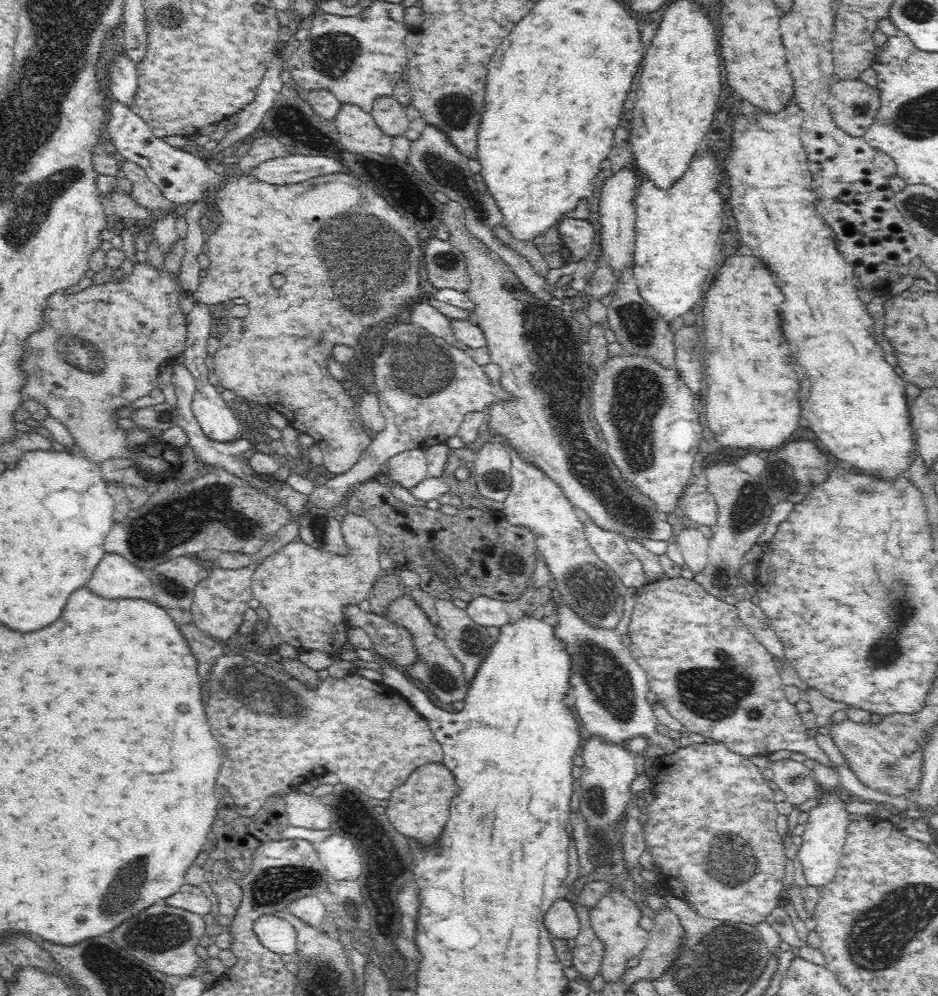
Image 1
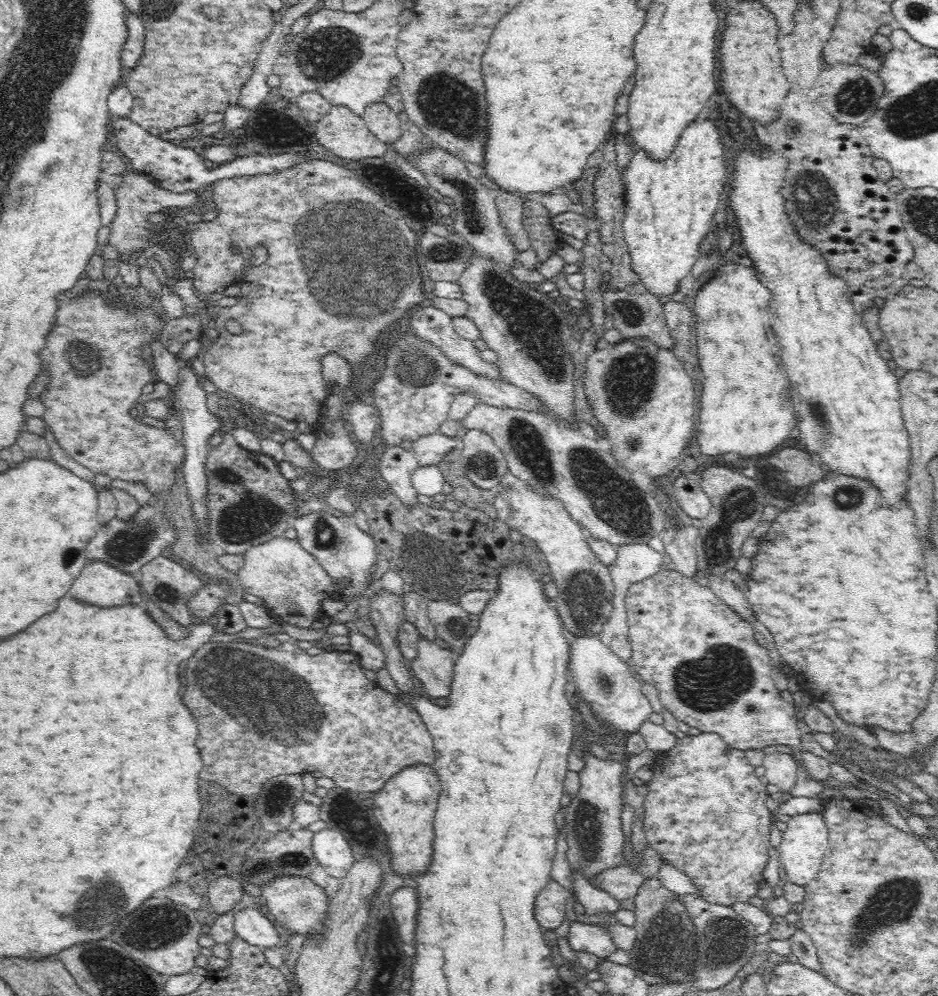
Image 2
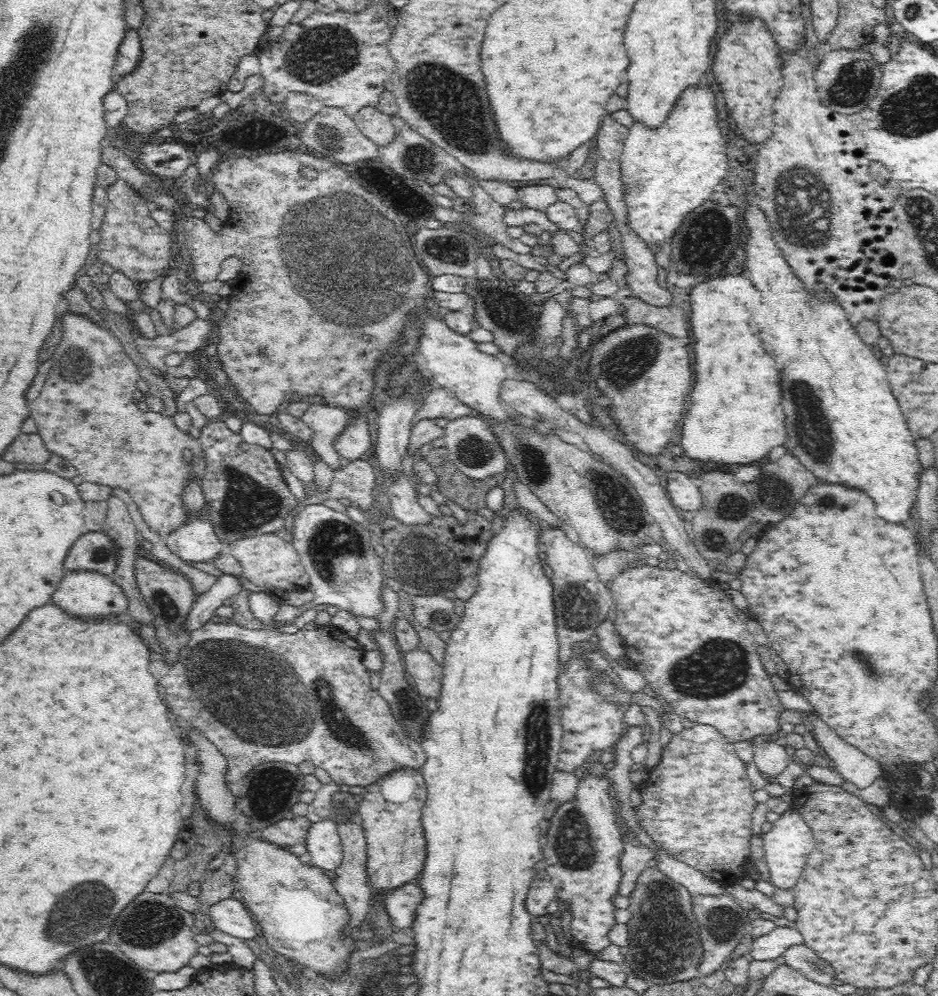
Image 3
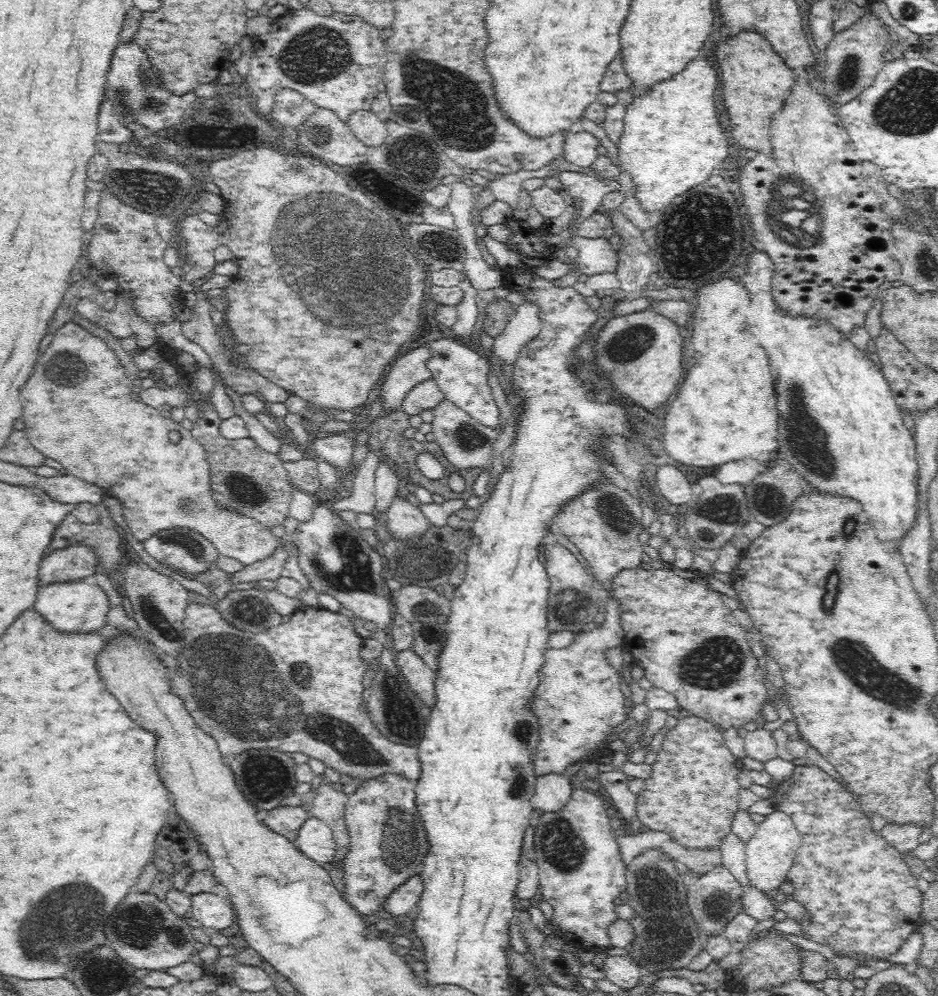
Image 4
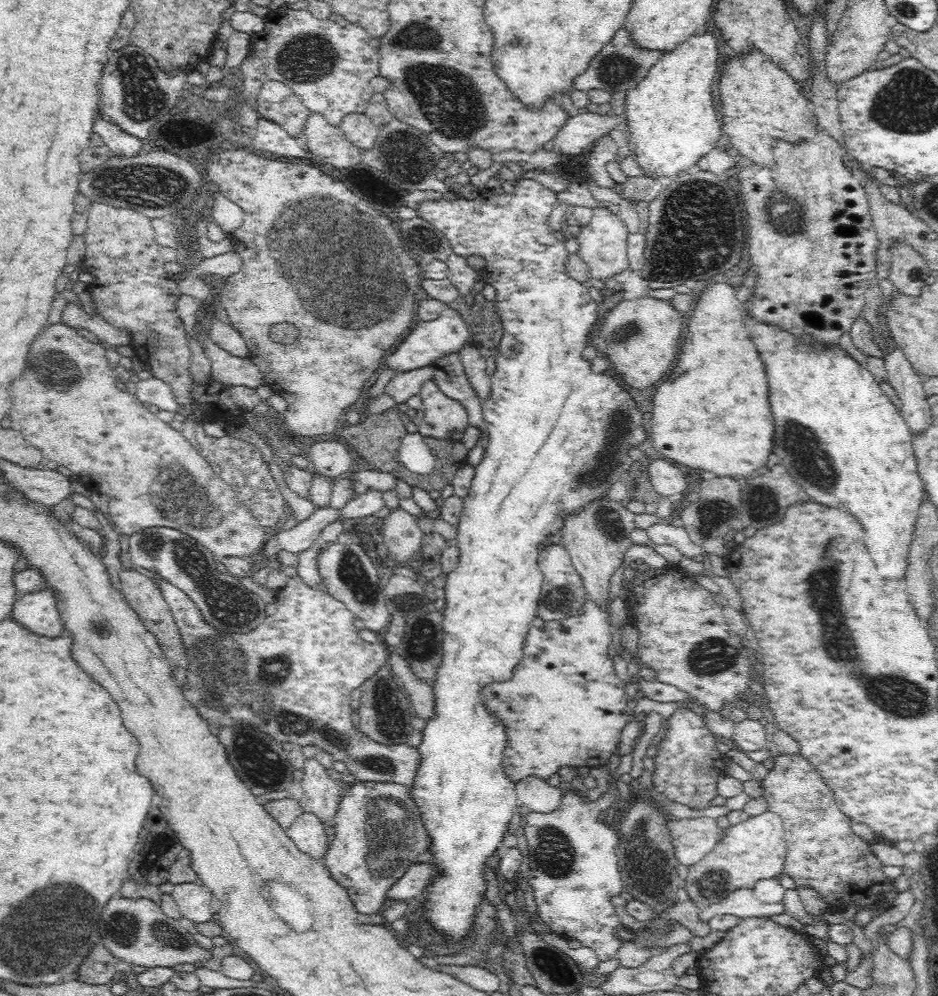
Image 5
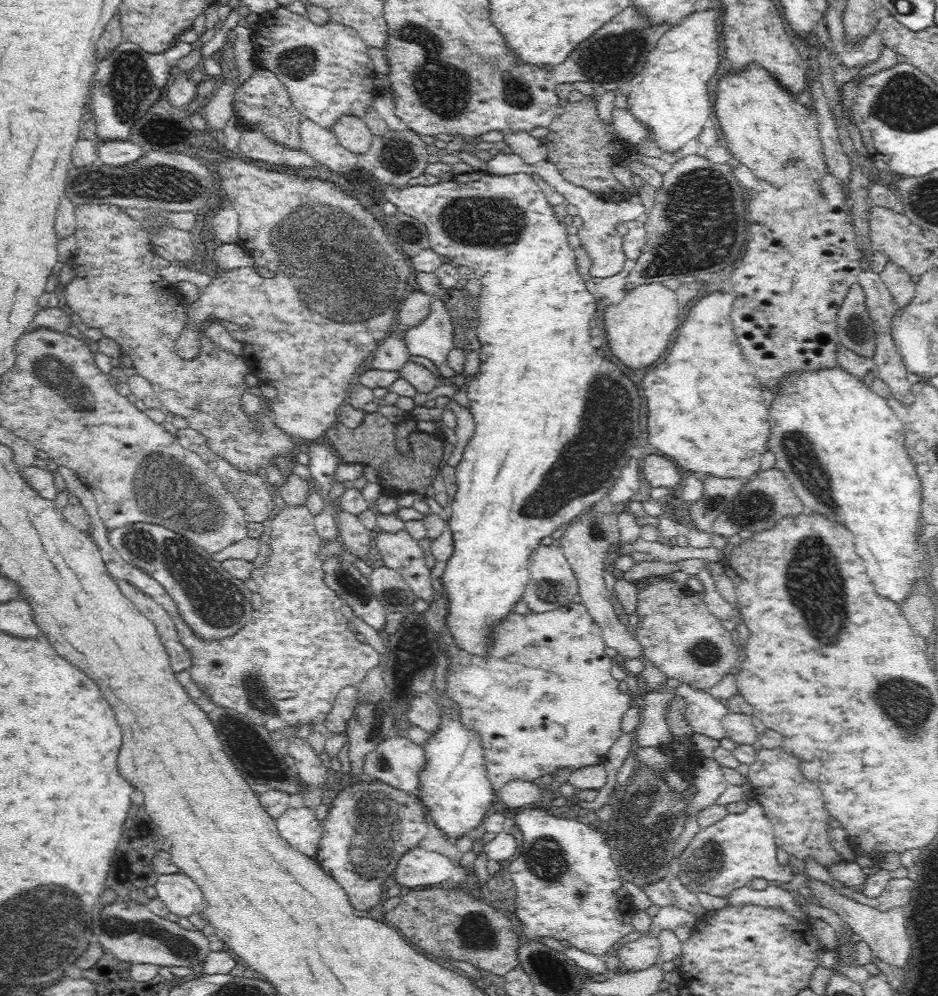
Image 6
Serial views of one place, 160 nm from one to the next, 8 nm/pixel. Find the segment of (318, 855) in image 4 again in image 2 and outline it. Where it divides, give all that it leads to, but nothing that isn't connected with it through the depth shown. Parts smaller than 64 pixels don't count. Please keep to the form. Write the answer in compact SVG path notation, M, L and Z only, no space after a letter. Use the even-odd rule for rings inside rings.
M330 827L318 830L313 833L311 845L318 867L324 873L340 878L349 872L354 860L353 850L340 831Z

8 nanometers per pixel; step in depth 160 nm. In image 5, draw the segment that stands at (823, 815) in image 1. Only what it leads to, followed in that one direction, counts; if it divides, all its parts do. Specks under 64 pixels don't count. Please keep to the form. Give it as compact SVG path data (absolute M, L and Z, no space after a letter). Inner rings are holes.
M769 809L744 822L731 823L723 835L699 861L688 867L682 892L700 906L718 902L736 889L752 889L761 878L776 878L785 874L785 834L780 817Z

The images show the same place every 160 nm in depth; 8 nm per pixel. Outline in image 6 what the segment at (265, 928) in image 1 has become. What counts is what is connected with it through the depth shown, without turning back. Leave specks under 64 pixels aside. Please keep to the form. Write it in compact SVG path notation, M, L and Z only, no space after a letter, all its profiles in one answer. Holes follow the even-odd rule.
M184 873L158 874L154 890L168 912L176 916L188 917L201 911L203 898L200 887Z

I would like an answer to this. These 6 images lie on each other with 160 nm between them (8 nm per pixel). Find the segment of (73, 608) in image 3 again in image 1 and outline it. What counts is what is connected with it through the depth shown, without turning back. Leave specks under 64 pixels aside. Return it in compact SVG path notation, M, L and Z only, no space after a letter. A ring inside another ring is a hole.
M105 554L94 567L85 587L96 597L110 599L137 599L153 603L154 586L149 574L134 566L122 556Z

